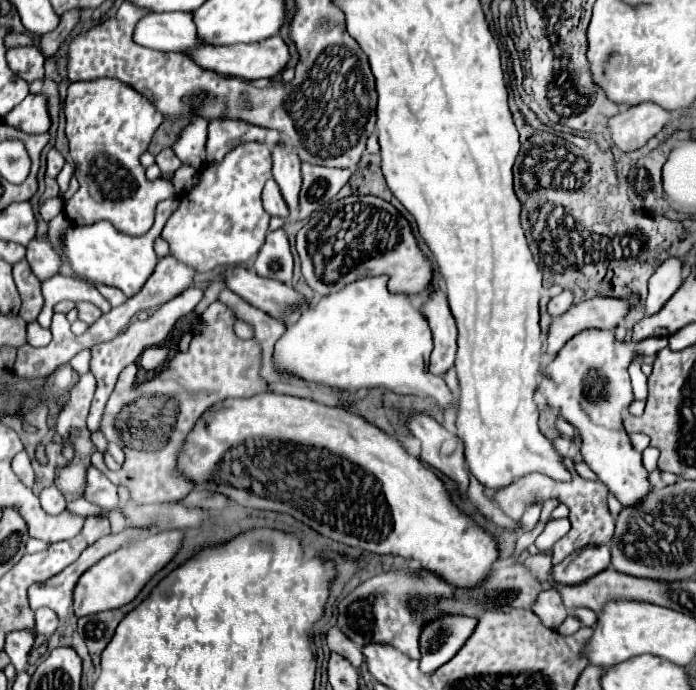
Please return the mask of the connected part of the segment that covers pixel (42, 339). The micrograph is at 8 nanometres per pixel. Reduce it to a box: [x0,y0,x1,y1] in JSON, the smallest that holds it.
[28,321,50,347]

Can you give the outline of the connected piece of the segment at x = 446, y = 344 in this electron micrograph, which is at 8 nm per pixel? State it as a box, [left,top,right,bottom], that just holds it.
[424,291,456,375]

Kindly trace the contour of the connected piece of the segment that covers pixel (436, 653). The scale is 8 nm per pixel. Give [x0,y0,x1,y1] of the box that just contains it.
[420,615,478,673]

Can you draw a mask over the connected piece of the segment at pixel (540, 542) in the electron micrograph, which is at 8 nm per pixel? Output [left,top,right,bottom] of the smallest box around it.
[536,519,570,551]

